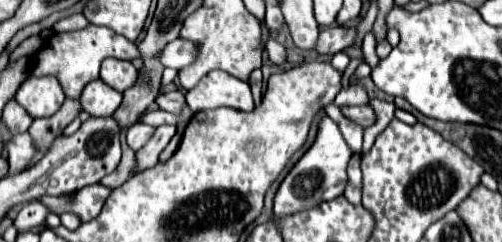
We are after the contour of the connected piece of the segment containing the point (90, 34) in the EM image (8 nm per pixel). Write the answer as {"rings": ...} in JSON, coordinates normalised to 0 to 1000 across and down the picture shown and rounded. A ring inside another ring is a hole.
{"rings":[[[175,103],[159,128],[139,128],[139,136],[108,136],[100,153],[100,186],[96,186],[96,161],[88,161],[84,194],[76,202],[68,236],[68,285],[60,285],[60,310],[68,318],[108,310],[124,343],[131,401],[159,401],[167,351],[195,326],[199,260],[211,236],[235,236],[235,244],[259,252],[267,236],[279,236],[279,219],[263,169],[199,103]]]}

